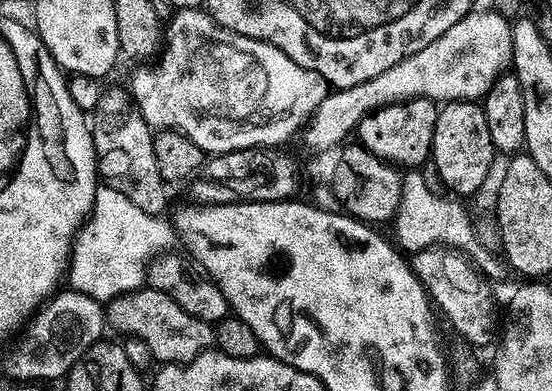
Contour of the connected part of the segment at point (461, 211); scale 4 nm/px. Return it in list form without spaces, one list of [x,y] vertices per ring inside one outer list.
[[[419,174],[415,179],[406,175],[401,183],[400,208],[393,219],[398,247],[407,254],[414,254],[423,248],[437,245],[451,246],[464,254],[478,251],[480,245],[474,219],[472,216],[470,218],[460,202],[462,201],[457,198],[451,198],[449,201],[439,194],[434,194],[423,175]]]

